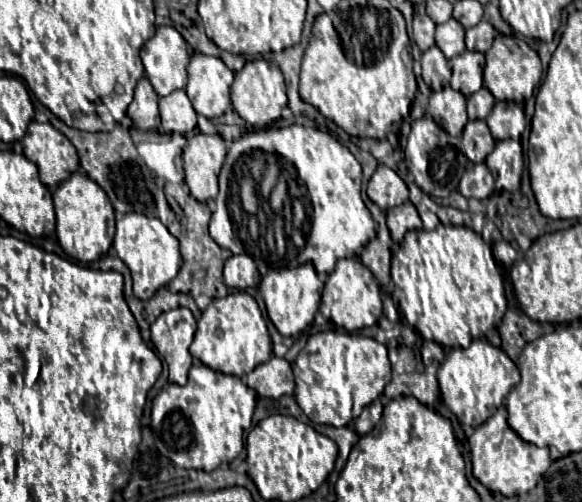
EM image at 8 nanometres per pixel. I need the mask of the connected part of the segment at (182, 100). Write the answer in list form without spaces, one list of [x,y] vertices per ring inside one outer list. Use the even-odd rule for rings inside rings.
[[[185,89],[173,91],[159,99],[161,125],[165,133],[191,133],[197,125],[197,113],[185,93]]]

